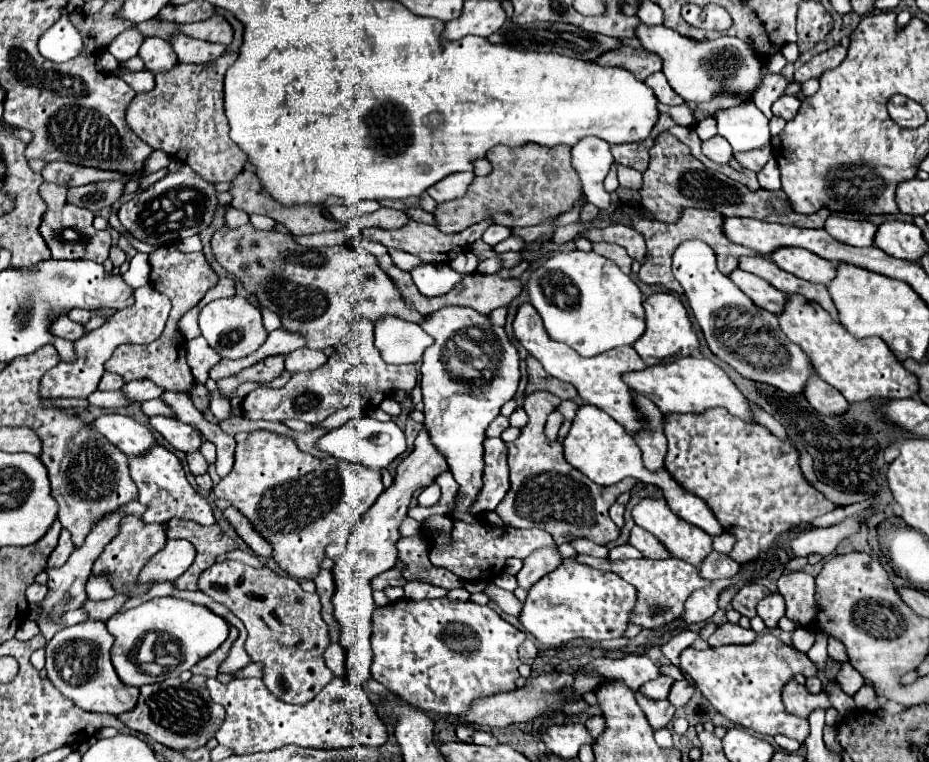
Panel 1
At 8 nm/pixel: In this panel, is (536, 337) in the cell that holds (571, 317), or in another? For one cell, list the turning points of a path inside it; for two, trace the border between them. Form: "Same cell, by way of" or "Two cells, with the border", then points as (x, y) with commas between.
Two cells, with the border (531, 303), (542, 318), (545, 330), (551, 335), (551, 338), (567, 343), (580, 355), (590, 358), (601, 355), (606, 351), (614, 350), (617, 347)

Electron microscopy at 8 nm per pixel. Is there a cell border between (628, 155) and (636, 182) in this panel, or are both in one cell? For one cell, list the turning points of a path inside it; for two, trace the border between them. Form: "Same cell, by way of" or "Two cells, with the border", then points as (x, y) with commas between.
Two cells, with the border (618, 164), (625, 165), (626, 167), (631, 167), (632, 169), (636, 169), (636, 171), (639, 172), (643, 172)

